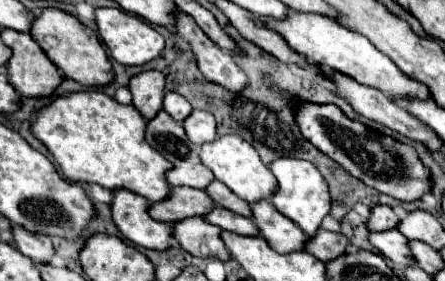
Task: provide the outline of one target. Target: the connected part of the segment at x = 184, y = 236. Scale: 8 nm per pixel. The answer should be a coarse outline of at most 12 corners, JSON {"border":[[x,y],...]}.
{"border":[[203,217],[179,221],[175,239],[195,257],[229,261],[221,229]]}

